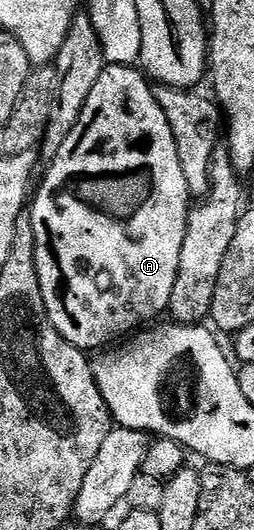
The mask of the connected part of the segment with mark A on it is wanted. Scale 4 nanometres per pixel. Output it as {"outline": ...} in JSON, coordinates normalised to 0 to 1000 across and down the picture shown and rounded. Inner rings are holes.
{"outline":[[[421,123],[409,128],[398,149],[382,149],[366,172],[350,172],[350,187],[319,209],[319,225],[303,225],[303,240],[272,247],[272,262],[240,270],[240,285],[213,289],[197,304],[201,313],[189,315],[169,343],[161,343],[165,334],[150,343],[114,387],[138,453],[146,526],[161,534],[177,587],[209,617],[224,617],[232,630],[272,647],[331,662],[390,662],[559,623],[583,609],[626,602],[606,598],[626,598],[638,591],[646,596],[661,589],[681,557],[681,534],[697,534],[697,504],[713,496],[713,458],[728,458],[736,408],[760,392],[760,374],[744,360],[744,345],[728,345],[728,328],[713,323],[713,300],[697,300],[697,270],[681,262],[665,225],[650,225],[650,209],[634,209],[618,194],[598,155],[543,128],[512,123]]]}

